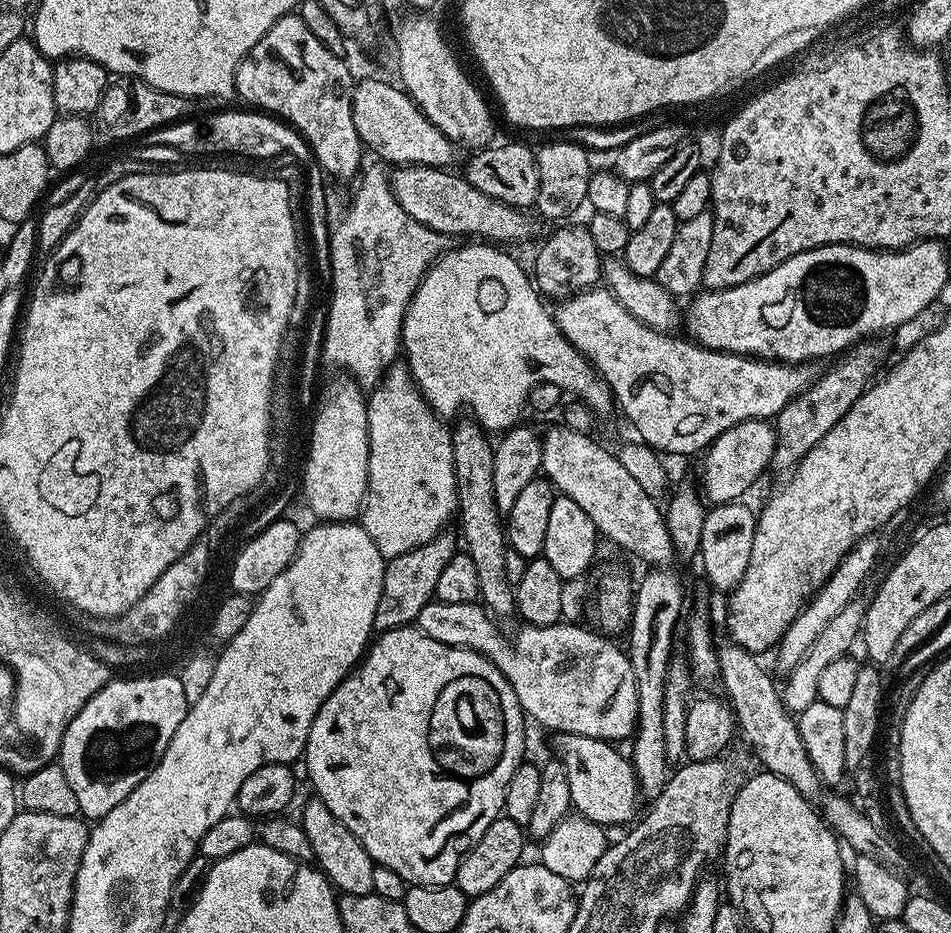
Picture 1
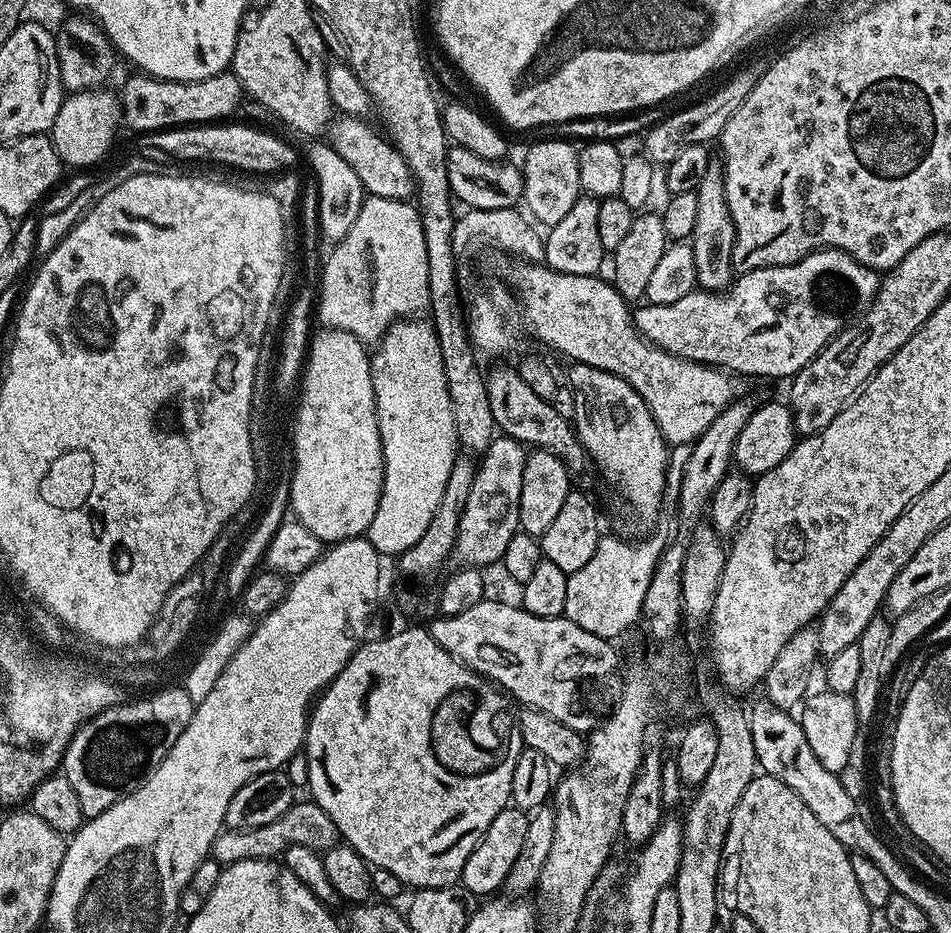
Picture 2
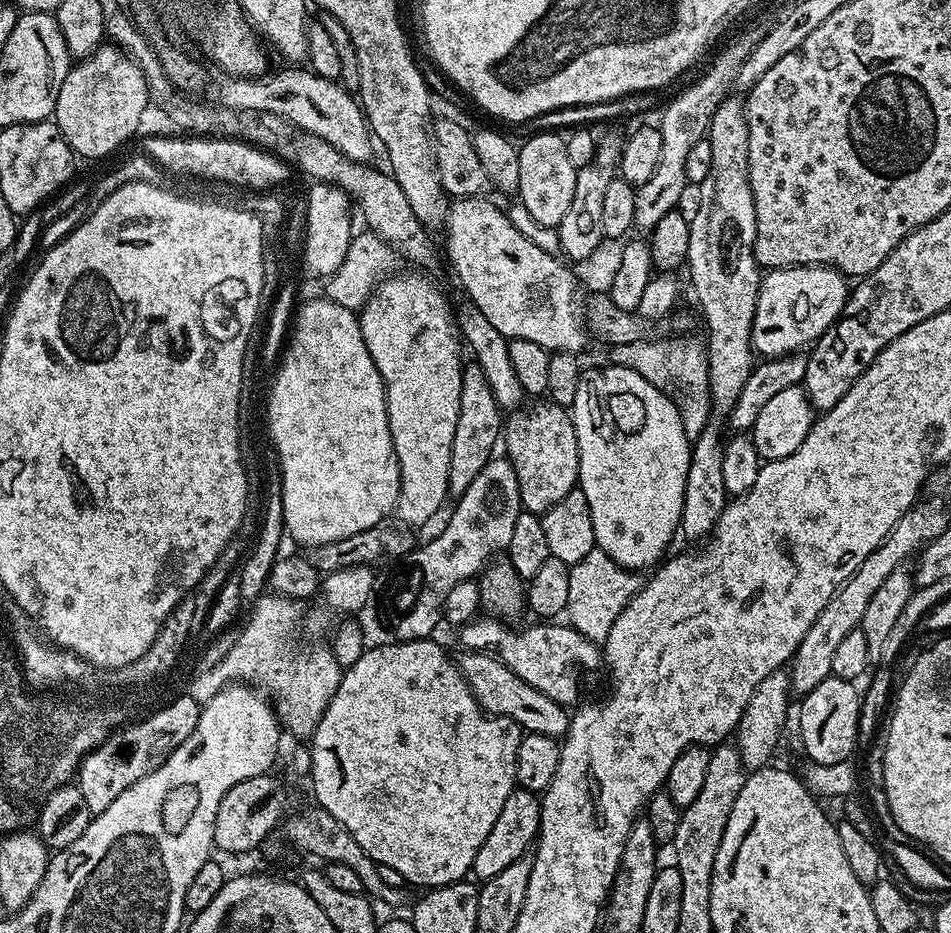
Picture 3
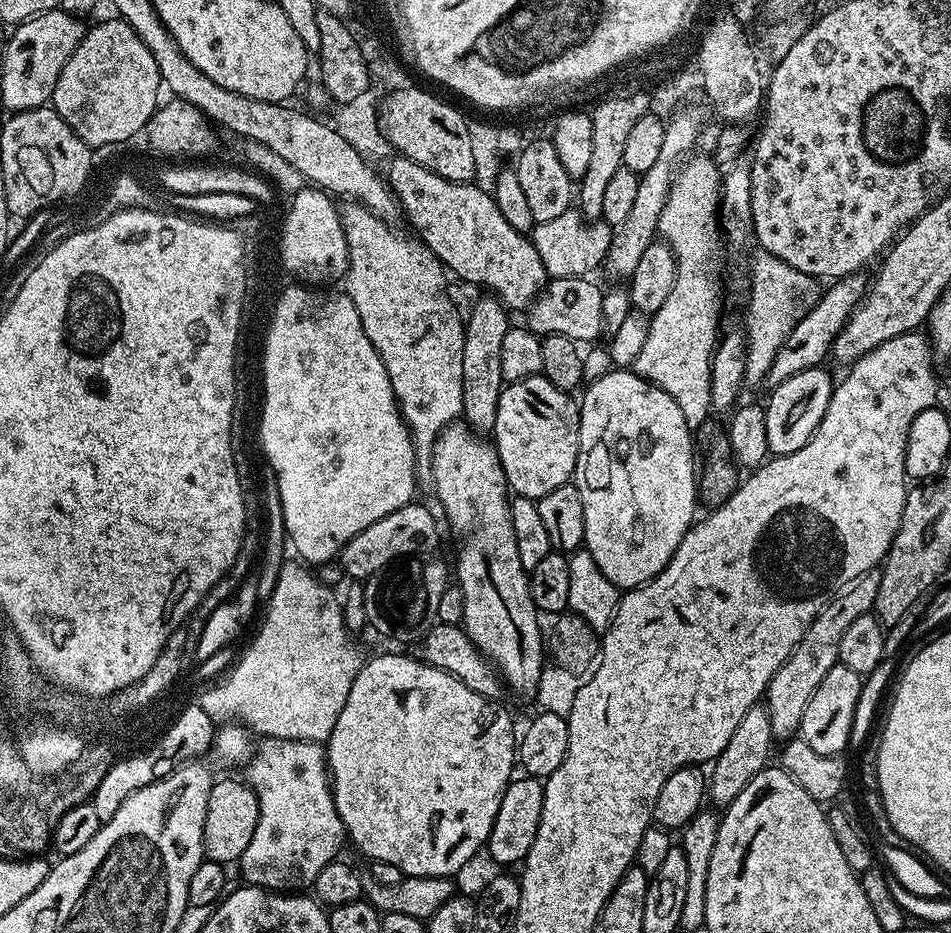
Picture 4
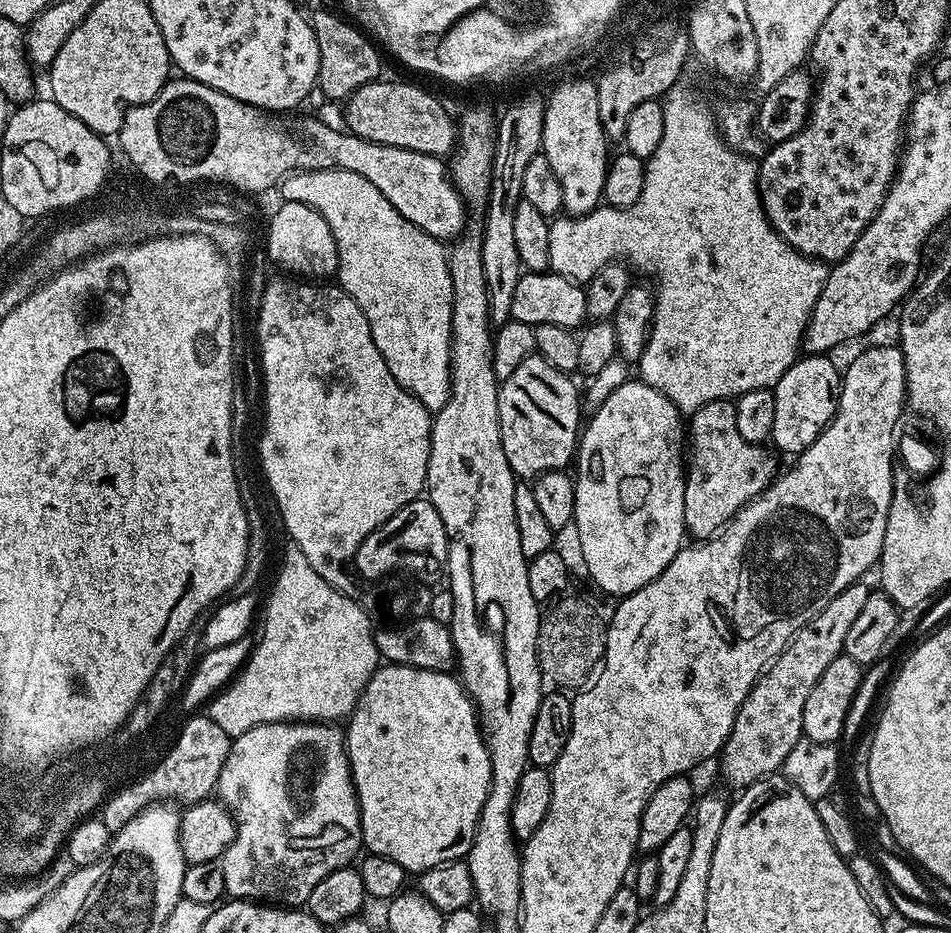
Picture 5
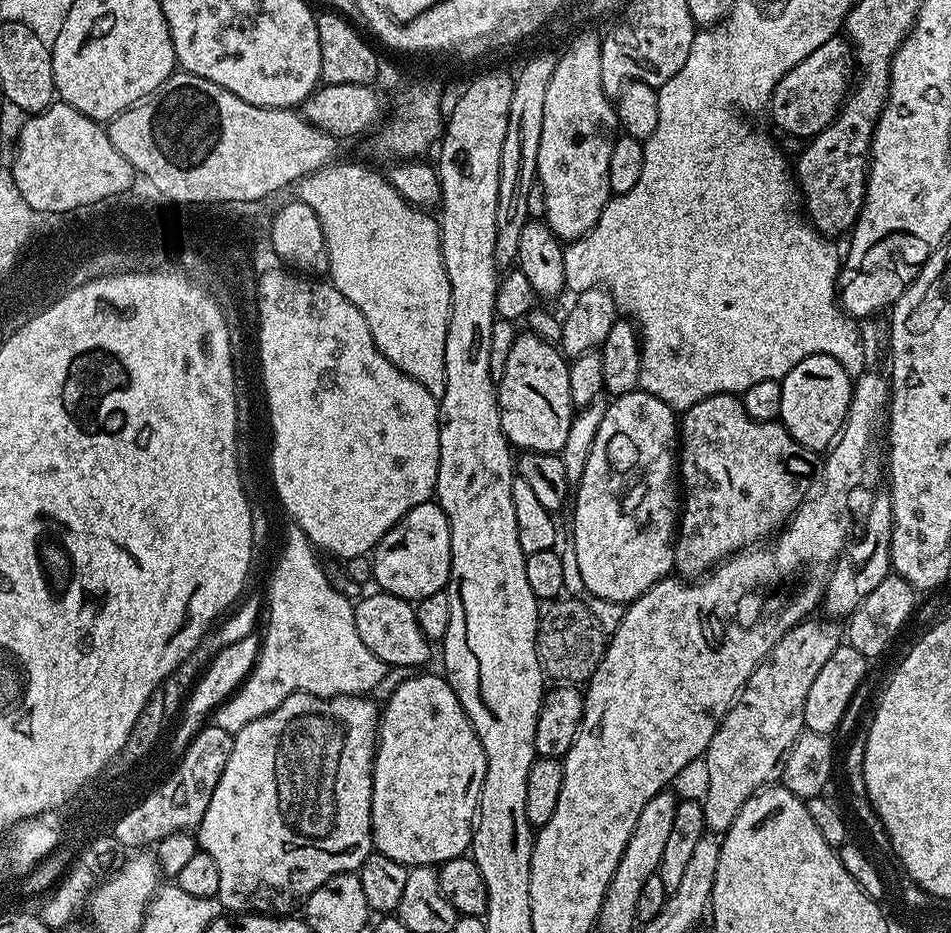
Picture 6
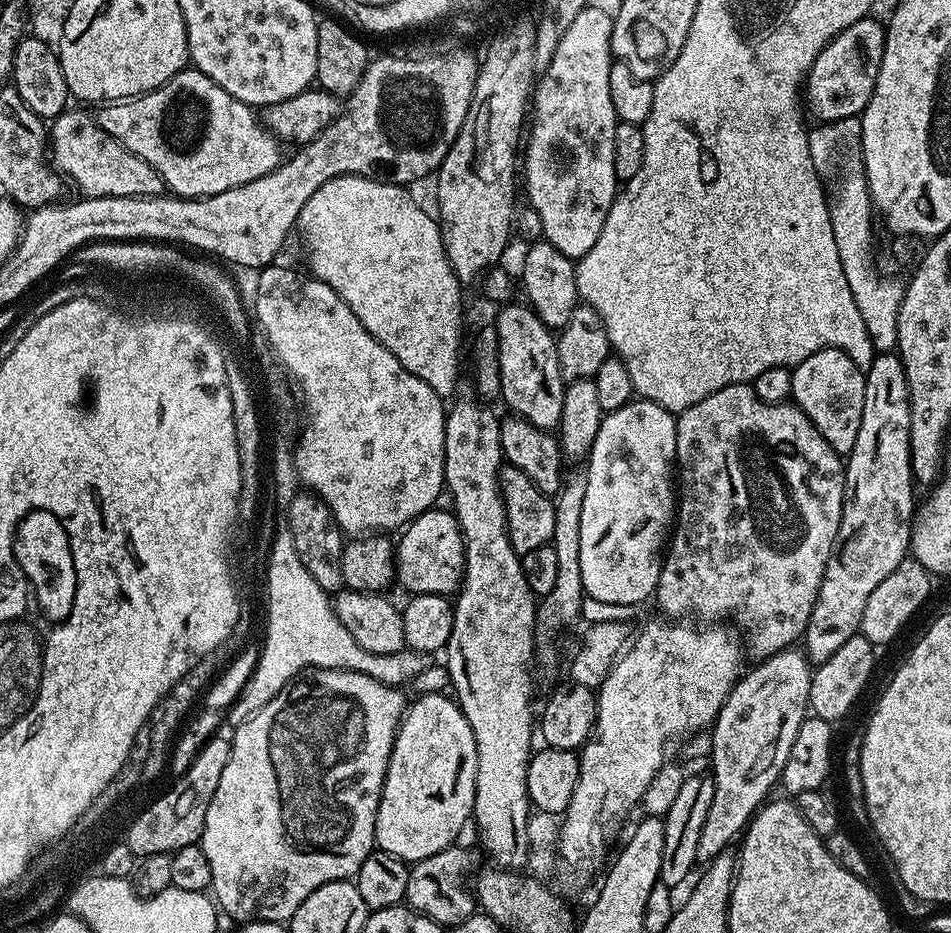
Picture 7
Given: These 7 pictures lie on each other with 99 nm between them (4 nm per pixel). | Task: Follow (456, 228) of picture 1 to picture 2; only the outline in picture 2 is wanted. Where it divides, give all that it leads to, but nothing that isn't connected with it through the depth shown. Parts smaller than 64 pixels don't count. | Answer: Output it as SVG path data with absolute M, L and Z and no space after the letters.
M337 115L327 133L332 148L350 164L351 169L361 179L365 193L378 198L408 200L413 195L412 172L406 166L402 154L391 140L368 125L367 119L359 116Z

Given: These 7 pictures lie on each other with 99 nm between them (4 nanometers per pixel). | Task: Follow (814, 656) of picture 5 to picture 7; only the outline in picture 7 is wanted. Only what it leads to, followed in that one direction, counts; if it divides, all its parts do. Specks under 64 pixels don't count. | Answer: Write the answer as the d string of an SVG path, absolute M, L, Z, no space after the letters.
M790 647L752 667L756 668L749 672L747 669L736 681L710 729L714 802L710 802L706 822L702 822L702 834L698 834L696 863L700 866L729 851L760 805L769 799L768 791L777 787L790 748L809 711L808 695L814 668L803 651Z

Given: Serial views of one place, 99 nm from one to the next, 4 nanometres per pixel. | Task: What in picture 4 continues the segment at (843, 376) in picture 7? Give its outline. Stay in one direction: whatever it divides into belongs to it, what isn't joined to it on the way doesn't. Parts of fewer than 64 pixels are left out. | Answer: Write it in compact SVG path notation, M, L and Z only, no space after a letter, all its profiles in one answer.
M827 367L802 370L802 374L794 374L786 378L786 382L775 385L771 389L772 397L766 400L766 442L772 456L794 454L794 450L802 450L810 442L810 438L818 430L822 418L826 414L826 406L830 406L834 379L827 372Z

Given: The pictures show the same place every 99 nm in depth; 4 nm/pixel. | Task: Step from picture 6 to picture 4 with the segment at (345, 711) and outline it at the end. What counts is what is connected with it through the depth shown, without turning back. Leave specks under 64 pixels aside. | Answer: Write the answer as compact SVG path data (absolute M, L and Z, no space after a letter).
M264 738L255 745L254 751L251 753L250 759L247 761L248 776L246 775L246 783L252 787L254 794L258 798L258 806L260 813L258 814L258 826L254 826L254 838L250 838L250 846L246 846L244 853L240 855L238 867L244 875L243 883L253 888L267 888L269 892L283 892L285 894L296 894L301 890L311 889L312 883L318 878L318 874L322 874L322 870L326 870L326 866L331 864L333 860L341 855L340 847L346 844L346 833L344 823L336 809L336 803L332 797L332 781L328 775L328 758L326 748L323 743L315 740L274 740Z

